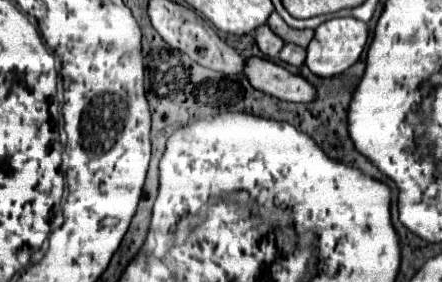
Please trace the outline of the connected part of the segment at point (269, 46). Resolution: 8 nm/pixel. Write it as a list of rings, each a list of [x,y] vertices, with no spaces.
[[[265,24],[255,30],[255,42],[257,42],[259,50],[261,50],[265,56],[269,56],[269,58],[275,58],[275,56],[279,54],[279,50],[283,48],[283,44],[285,44],[285,42],[283,42],[279,36],[275,36]]]

